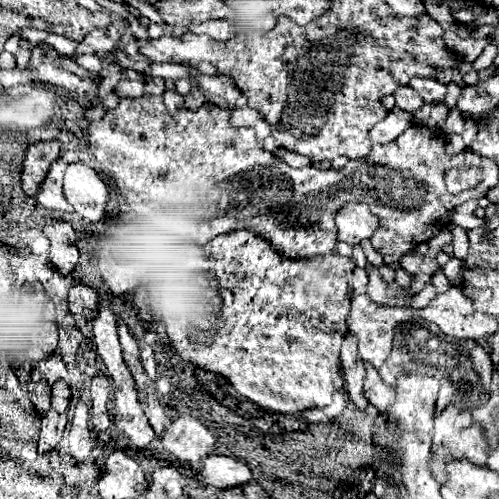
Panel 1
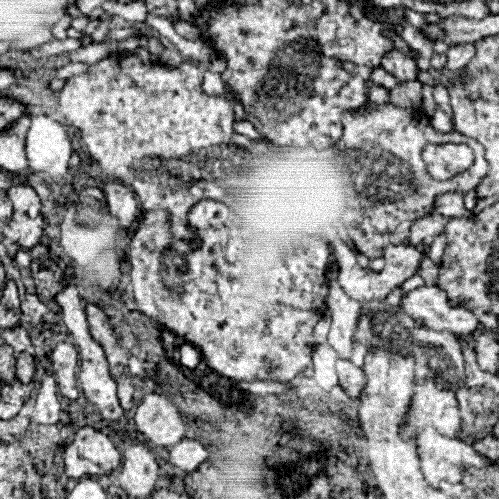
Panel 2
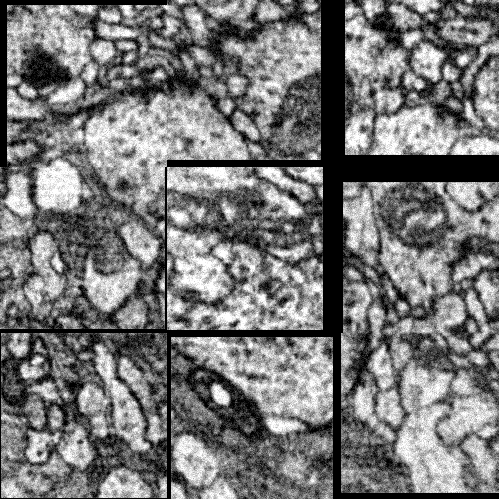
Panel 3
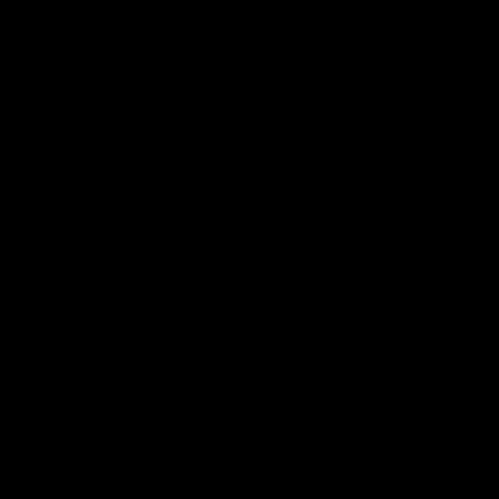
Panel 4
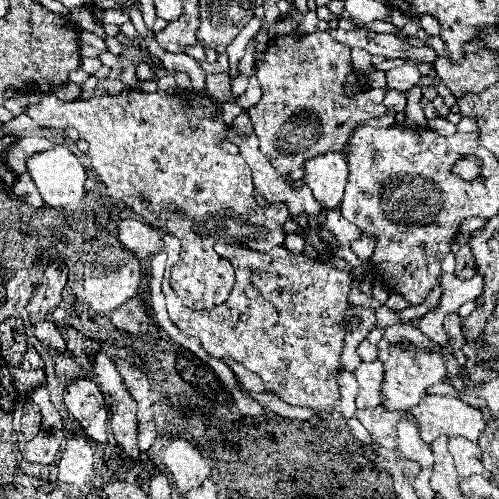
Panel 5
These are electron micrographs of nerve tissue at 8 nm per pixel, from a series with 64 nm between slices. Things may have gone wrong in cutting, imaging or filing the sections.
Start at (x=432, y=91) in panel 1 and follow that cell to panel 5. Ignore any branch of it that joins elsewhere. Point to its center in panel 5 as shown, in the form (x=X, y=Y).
(x=403, y=78)

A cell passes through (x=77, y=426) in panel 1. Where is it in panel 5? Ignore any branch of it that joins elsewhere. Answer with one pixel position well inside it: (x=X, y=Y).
(x=77, y=463)

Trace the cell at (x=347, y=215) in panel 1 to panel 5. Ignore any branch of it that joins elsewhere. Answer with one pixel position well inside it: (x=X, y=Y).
(x=326, y=172)

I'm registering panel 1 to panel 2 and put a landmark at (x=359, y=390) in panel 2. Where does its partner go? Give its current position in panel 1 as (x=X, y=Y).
(x=387, y=413)

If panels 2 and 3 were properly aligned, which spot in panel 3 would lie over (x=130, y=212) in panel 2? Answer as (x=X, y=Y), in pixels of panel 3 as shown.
(x=154, y=250)

